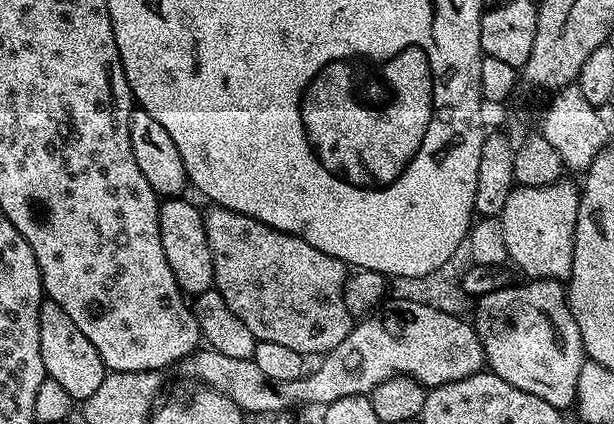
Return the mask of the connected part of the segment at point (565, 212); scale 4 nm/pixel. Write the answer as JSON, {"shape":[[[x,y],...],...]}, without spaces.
{"shape":[[[567,178],[554,184],[513,187],[506,206],[498,217],[500,236],[508,256],[532,280],[567,281],[572,274],[574,258],[574,234],[578,222],[580,188]]]}

